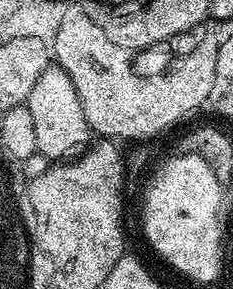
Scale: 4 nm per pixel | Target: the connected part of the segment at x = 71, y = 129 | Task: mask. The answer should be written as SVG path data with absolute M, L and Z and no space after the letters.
M51 64L50 68L44 71L44 75L36 79L36 87L32 87L32 95L28 95L25 105L28 111L32 111L32 123L36 130L33 148L40 155L46 156L51 163L69 158L71 154L87 144L86 136L91 136L92 130L86 122L84 98L76 95L76 87L73 86L72 79L68 79L68 75L58 64Z

